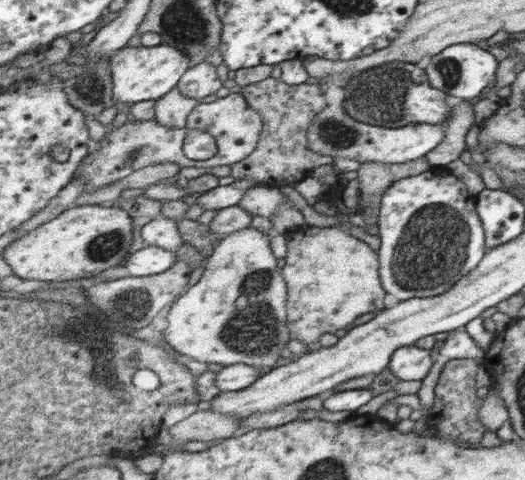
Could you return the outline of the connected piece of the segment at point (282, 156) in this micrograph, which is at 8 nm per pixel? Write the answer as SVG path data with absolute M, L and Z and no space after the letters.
M270 77L263 82L242 88L241 94L247 98L248 105L250 105L252 109L262 113L264 126L261 132L262 136L260 136L260 142L256 145L256 150L239 163L230 165L231 171L229 174L235 181L251 180L255 182L256 185L268 184L270 186L282 183L294 184L311 176L312 172L319 166L332 164L334 162L333 157L316 154L310 149L310 141L308 141L308 134L306 133L308 127L312 126L314 118L316 118L324 108L328 108L326 96L324 96L324 91L322 91L320 85L290 85L281 79L274 80L274 78Z

